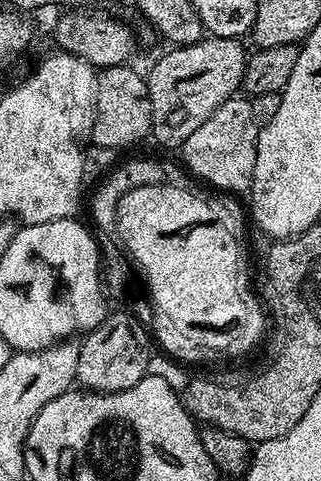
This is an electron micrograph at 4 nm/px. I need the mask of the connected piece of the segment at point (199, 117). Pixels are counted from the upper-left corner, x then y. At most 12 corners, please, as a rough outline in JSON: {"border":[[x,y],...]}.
{"border":[[208,35],[146,73],[151,136],[178,149],[240,91],[248,49]]}

